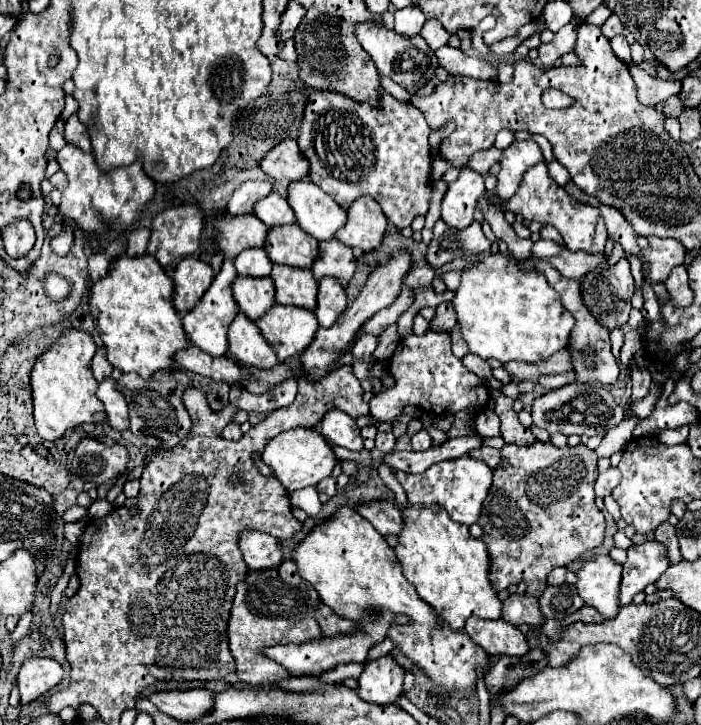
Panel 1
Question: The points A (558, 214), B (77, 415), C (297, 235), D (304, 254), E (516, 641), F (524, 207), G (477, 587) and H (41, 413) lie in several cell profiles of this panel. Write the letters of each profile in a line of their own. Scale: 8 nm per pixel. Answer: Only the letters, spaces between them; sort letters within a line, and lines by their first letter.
A F
B H
C D
E
G

